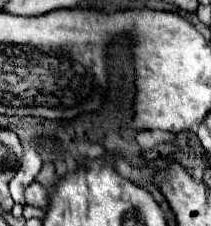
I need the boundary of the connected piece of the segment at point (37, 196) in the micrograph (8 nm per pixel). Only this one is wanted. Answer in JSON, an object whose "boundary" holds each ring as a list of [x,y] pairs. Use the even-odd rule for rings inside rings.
{"boundary":[[[33,182],[27,190],[25,190],[25,198],[31,206],[37,206],[37,208],[47,208],[49,204],[49,192],[39,184],[39,182]]]}

